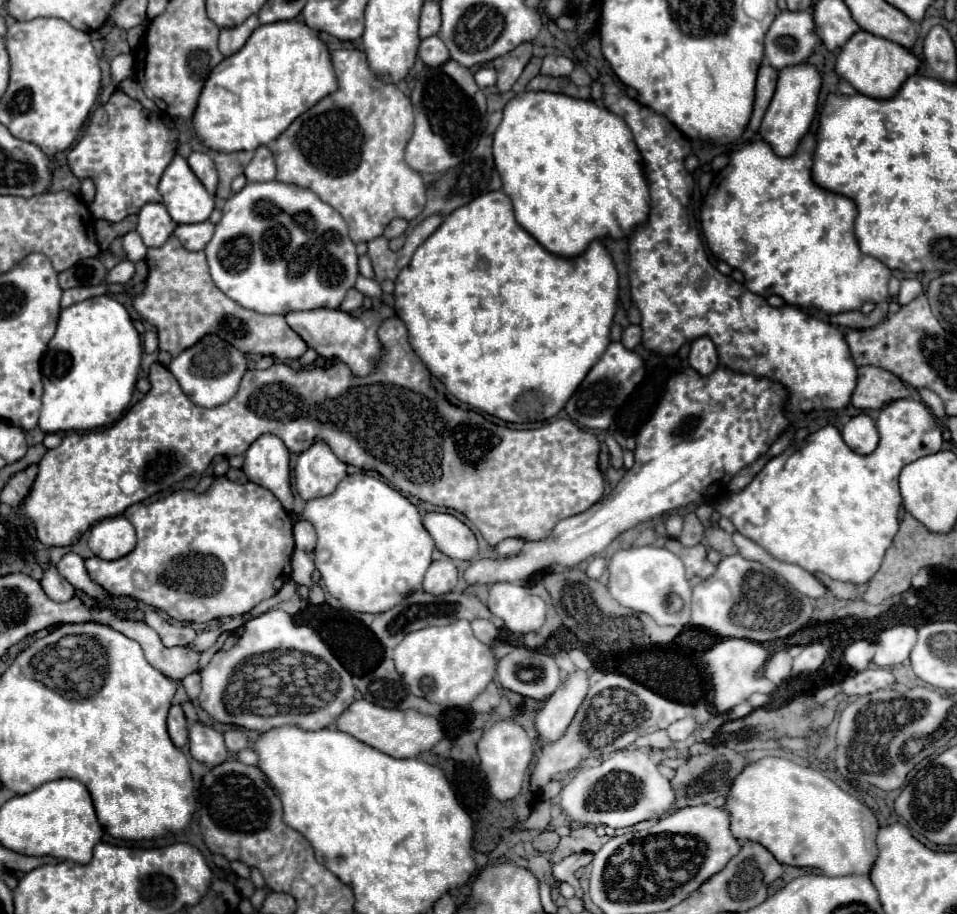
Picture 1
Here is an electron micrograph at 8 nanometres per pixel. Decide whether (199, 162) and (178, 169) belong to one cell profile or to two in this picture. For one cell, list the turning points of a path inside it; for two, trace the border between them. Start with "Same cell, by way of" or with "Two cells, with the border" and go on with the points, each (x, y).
Two cells, with the border (186, 155), (188, 165), (190, 165), (194, 175), (198, 177), (199, 182), (202, 182), (202, 185), (210, 193), (215, 194)

